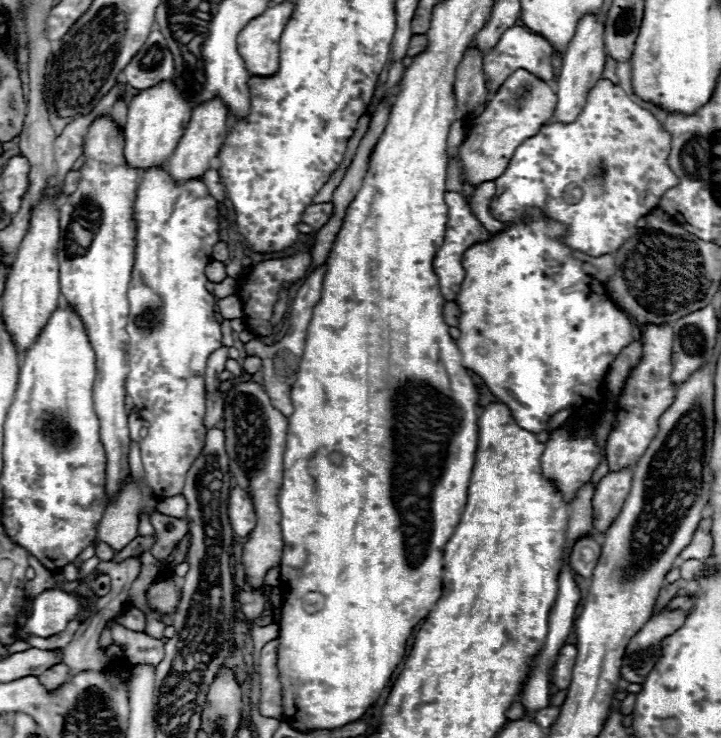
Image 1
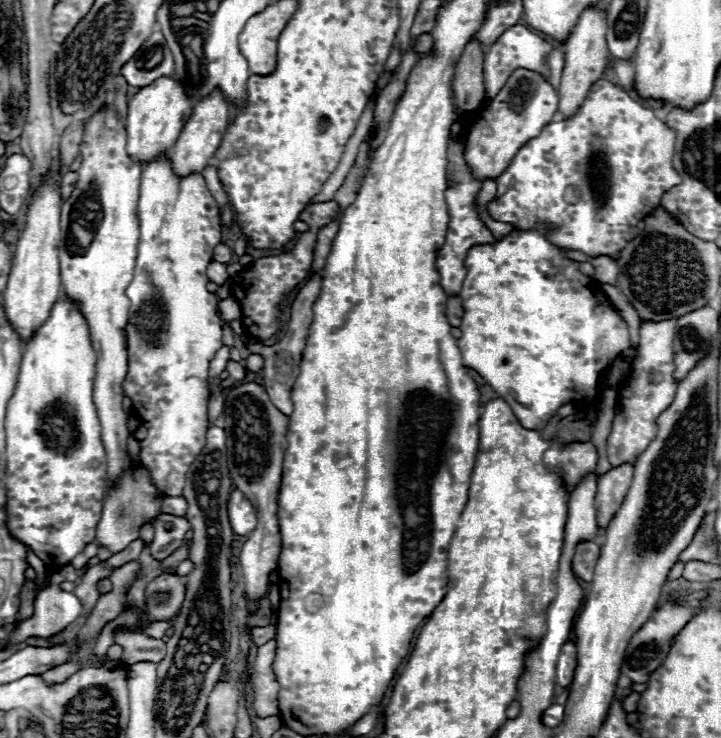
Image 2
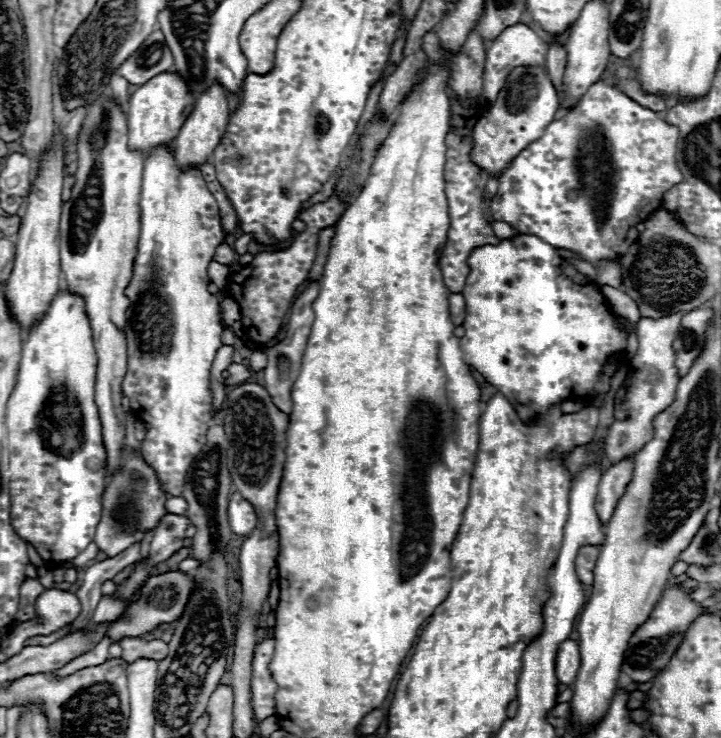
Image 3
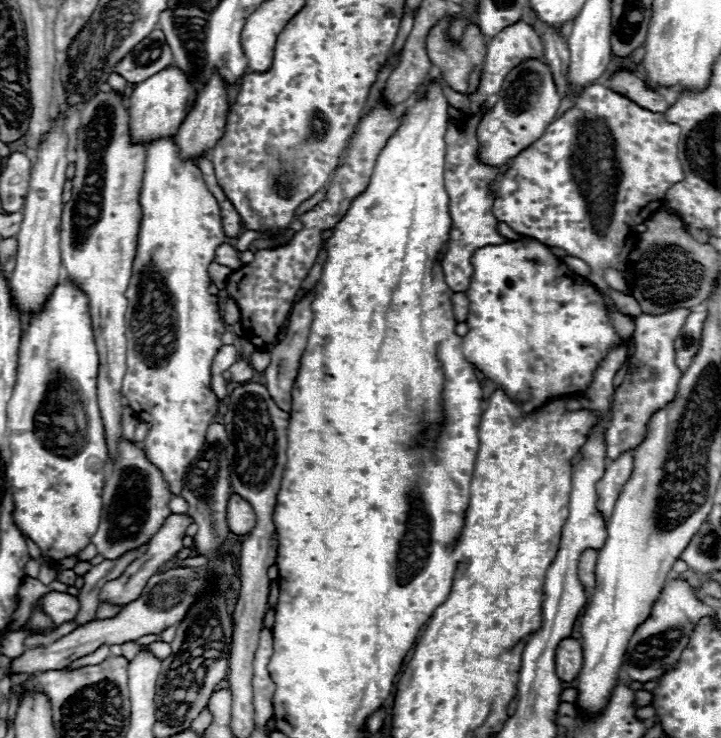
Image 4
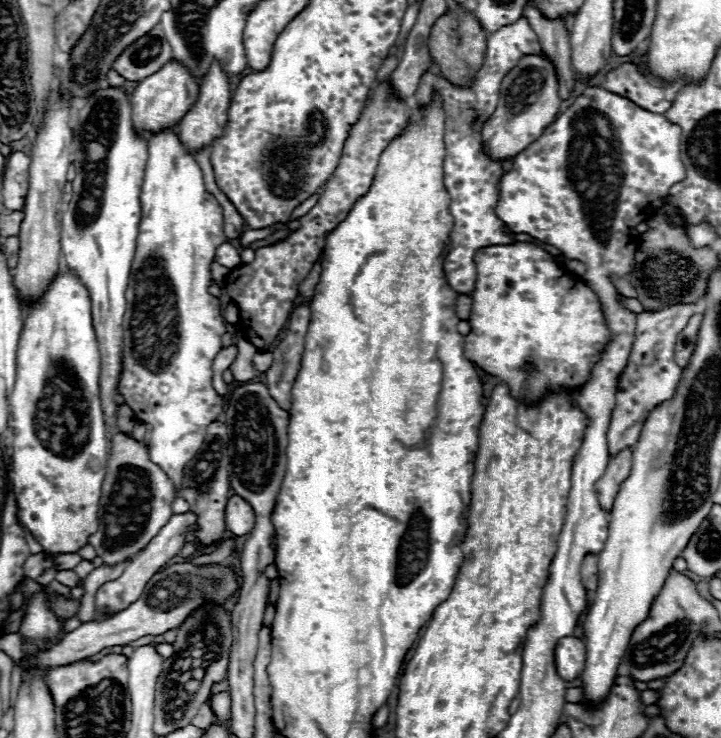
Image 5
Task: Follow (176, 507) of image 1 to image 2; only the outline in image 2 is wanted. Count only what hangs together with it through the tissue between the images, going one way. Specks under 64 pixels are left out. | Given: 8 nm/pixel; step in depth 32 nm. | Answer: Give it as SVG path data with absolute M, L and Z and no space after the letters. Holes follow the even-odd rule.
M168 496L162 502L162 512L172 514L172 516L186 516L186 508L188 508L188 504L182 496Z

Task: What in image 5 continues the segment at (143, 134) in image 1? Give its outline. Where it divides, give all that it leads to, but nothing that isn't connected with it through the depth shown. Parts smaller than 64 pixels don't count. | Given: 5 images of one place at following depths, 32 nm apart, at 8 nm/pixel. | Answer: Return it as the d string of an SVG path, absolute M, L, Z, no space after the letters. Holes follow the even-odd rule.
M176 58L168 60L158 72L142 80L130 96L132 102L132 122L136 130L158 132L168 126L174 126L182 120L182 116L192 108L198 98L198 82L192 76L190 68L186 68Z

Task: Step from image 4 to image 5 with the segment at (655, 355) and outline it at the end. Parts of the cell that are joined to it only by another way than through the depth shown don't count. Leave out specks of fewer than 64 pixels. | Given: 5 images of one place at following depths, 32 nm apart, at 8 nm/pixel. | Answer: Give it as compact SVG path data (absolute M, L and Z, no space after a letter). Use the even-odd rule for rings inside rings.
M670 304L658 312L640 312L636 318L636 338L632 342L632 350L628 356L628 364L618 384L616 406L612 410L612 420L606 432L610 456L620 450L634 446L640 438L644 422L648 414L662 402L670 400L680 376L682 368L674 362L674 346L678 332L686 326L690 316L696 312L696 304Z

